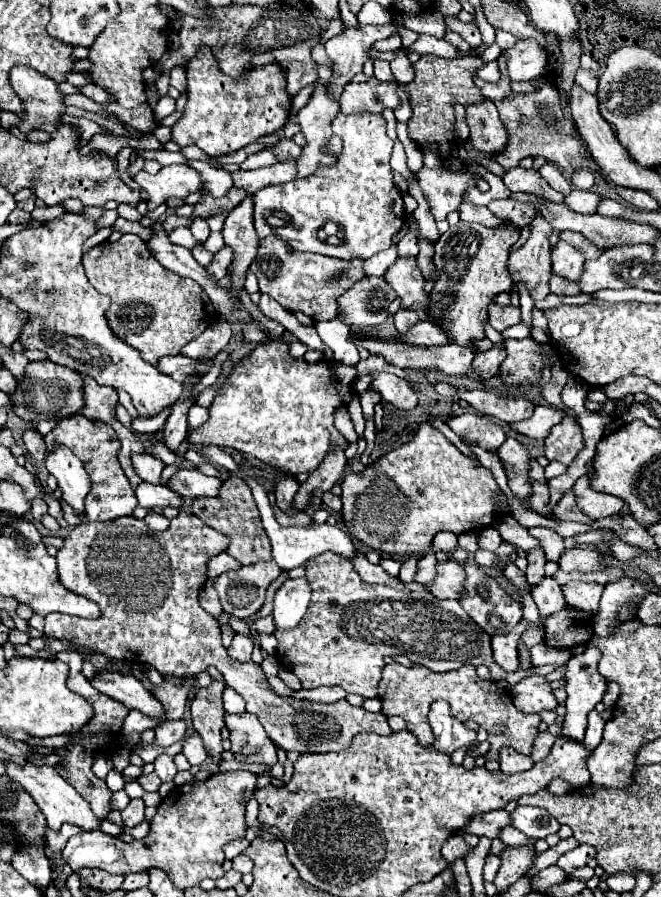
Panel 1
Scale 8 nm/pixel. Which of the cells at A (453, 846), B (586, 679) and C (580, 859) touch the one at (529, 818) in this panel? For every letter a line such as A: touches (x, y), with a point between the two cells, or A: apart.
A: apart
B: apart
C: apart

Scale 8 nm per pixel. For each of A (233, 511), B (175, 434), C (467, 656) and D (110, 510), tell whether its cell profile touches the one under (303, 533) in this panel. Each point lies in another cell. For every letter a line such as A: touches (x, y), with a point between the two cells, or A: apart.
A: touches (263, 526)
B: apart
C: touches (332, 552)
D: apart

